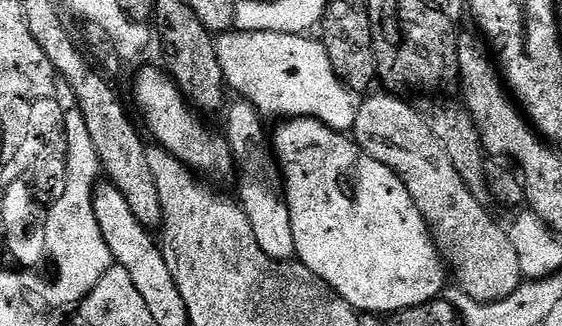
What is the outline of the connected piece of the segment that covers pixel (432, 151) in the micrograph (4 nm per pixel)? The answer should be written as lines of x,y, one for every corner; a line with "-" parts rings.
380,91
377,97
371,97
360,102
354,130
356,144
402,179
424,216
451,276
452,273
456,276
455,284
466,296
487,305
512,297
522,283
522,276
518,253
508,238
507,228
500,226
484,210
485,202
478,200
470,187
466,187
427,116
424,118
418,110
399,101
396,98
399,96

